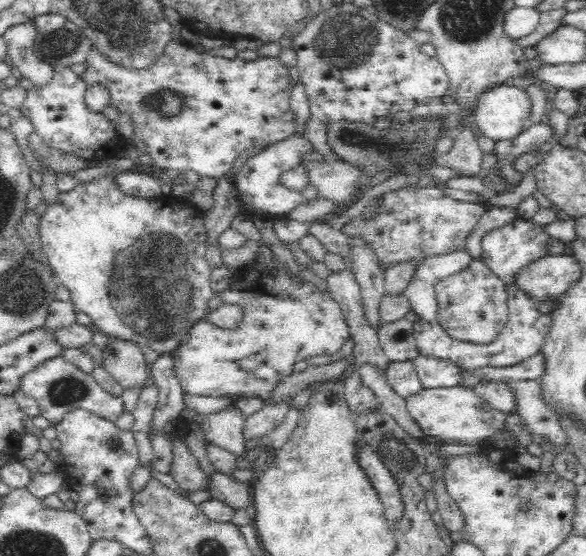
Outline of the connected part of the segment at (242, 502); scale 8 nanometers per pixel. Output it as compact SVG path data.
M216 472L211 475L211 495L235 509L247 510L252 507L248 483L238 481L233 475Z

